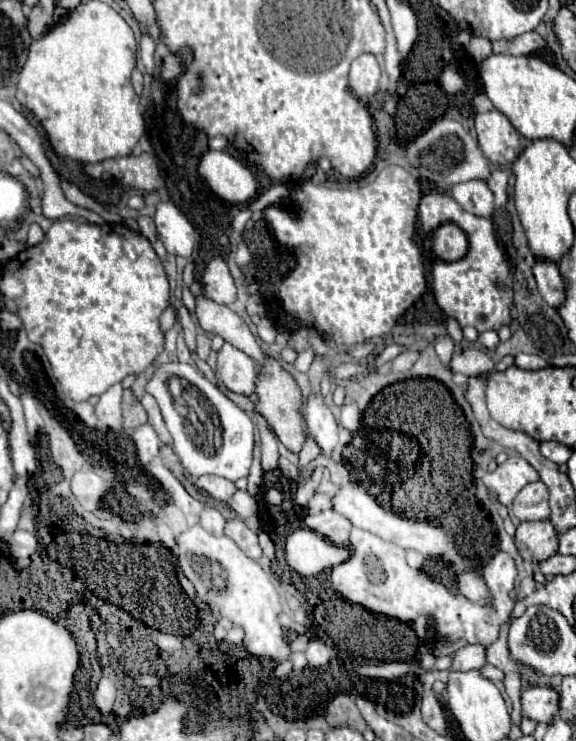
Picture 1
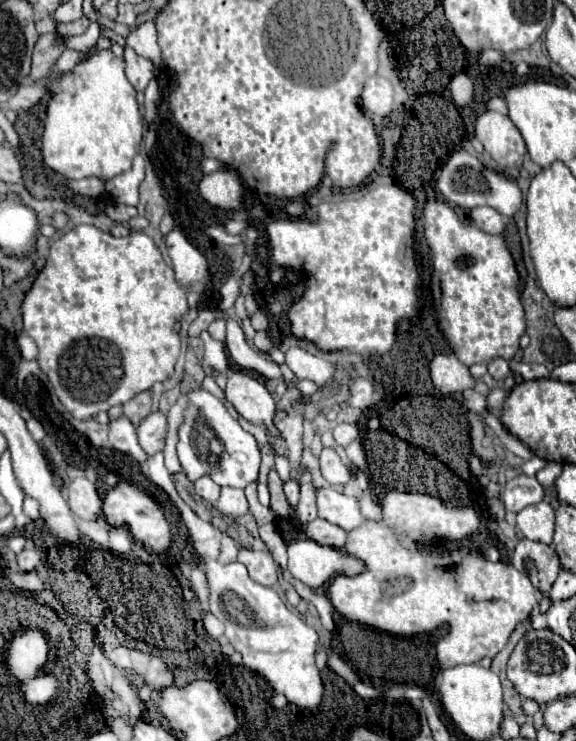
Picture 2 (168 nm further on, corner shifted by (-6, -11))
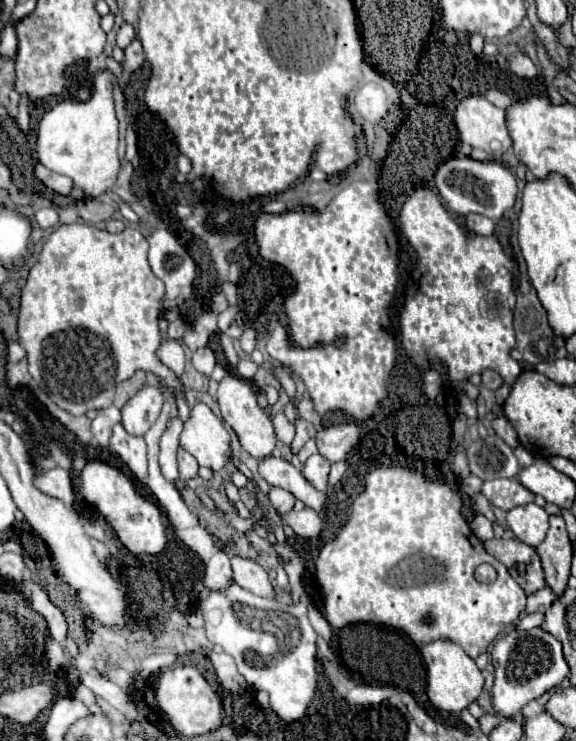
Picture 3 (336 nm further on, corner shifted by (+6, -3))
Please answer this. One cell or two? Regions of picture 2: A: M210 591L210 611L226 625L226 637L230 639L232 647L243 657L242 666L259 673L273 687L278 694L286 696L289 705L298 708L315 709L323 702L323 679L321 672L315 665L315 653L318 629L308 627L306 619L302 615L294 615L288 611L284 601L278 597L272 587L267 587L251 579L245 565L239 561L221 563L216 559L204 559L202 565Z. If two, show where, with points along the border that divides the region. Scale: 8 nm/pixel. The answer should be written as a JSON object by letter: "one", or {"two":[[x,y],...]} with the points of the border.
{"A":"one"}

